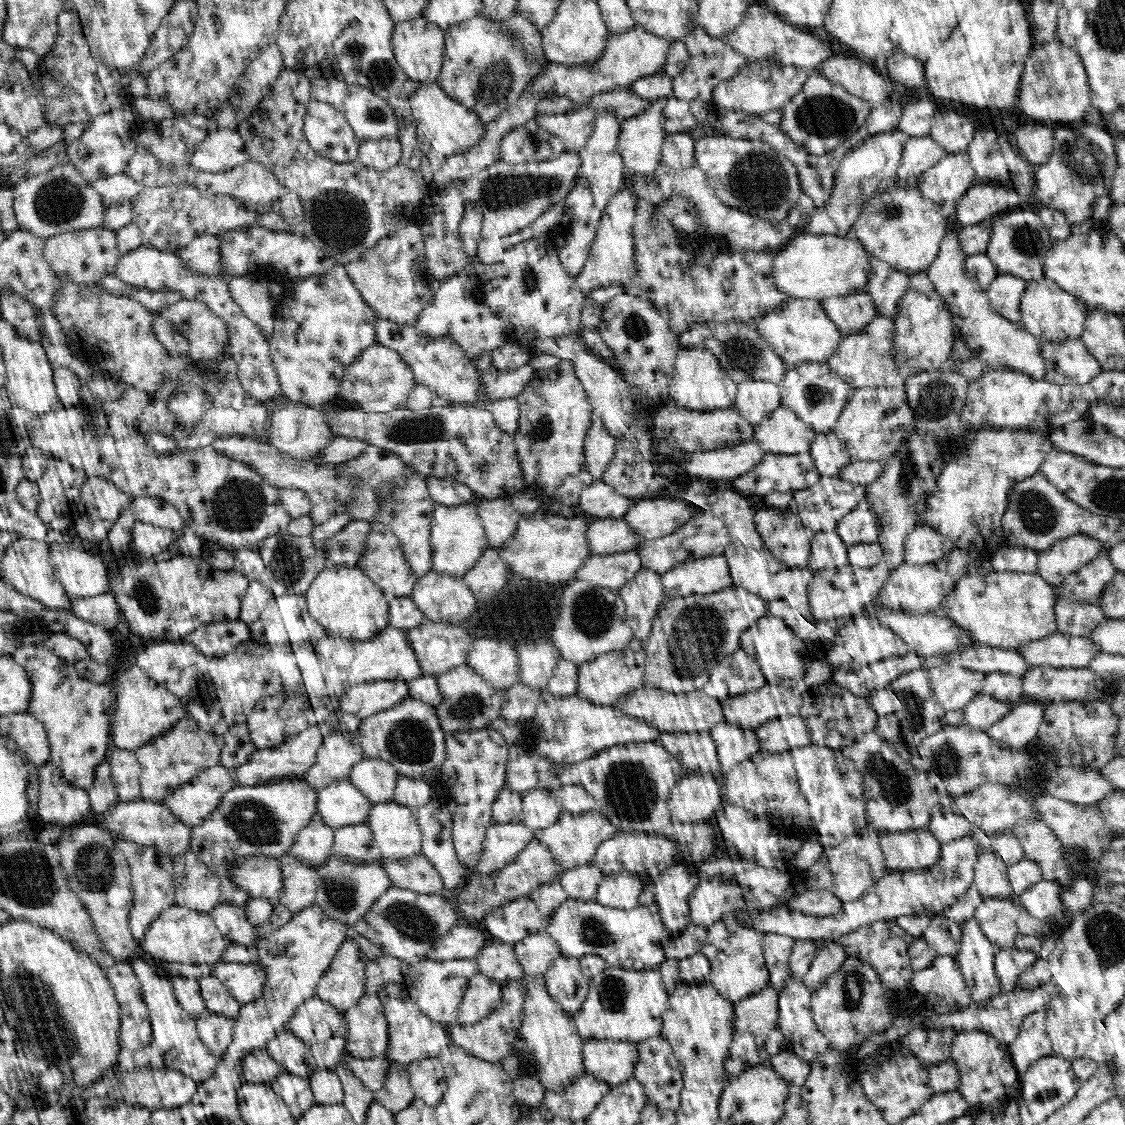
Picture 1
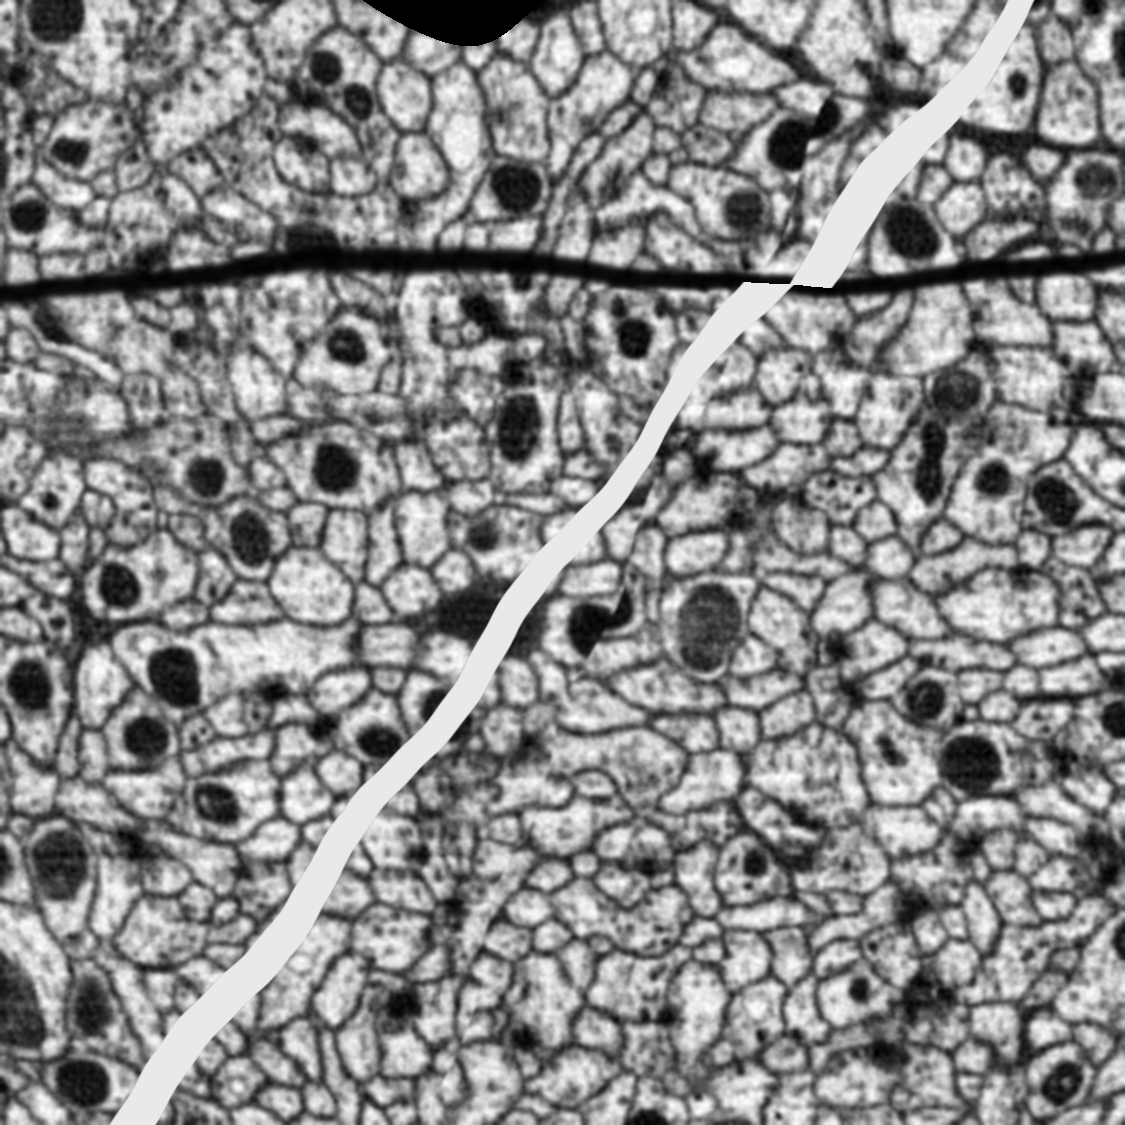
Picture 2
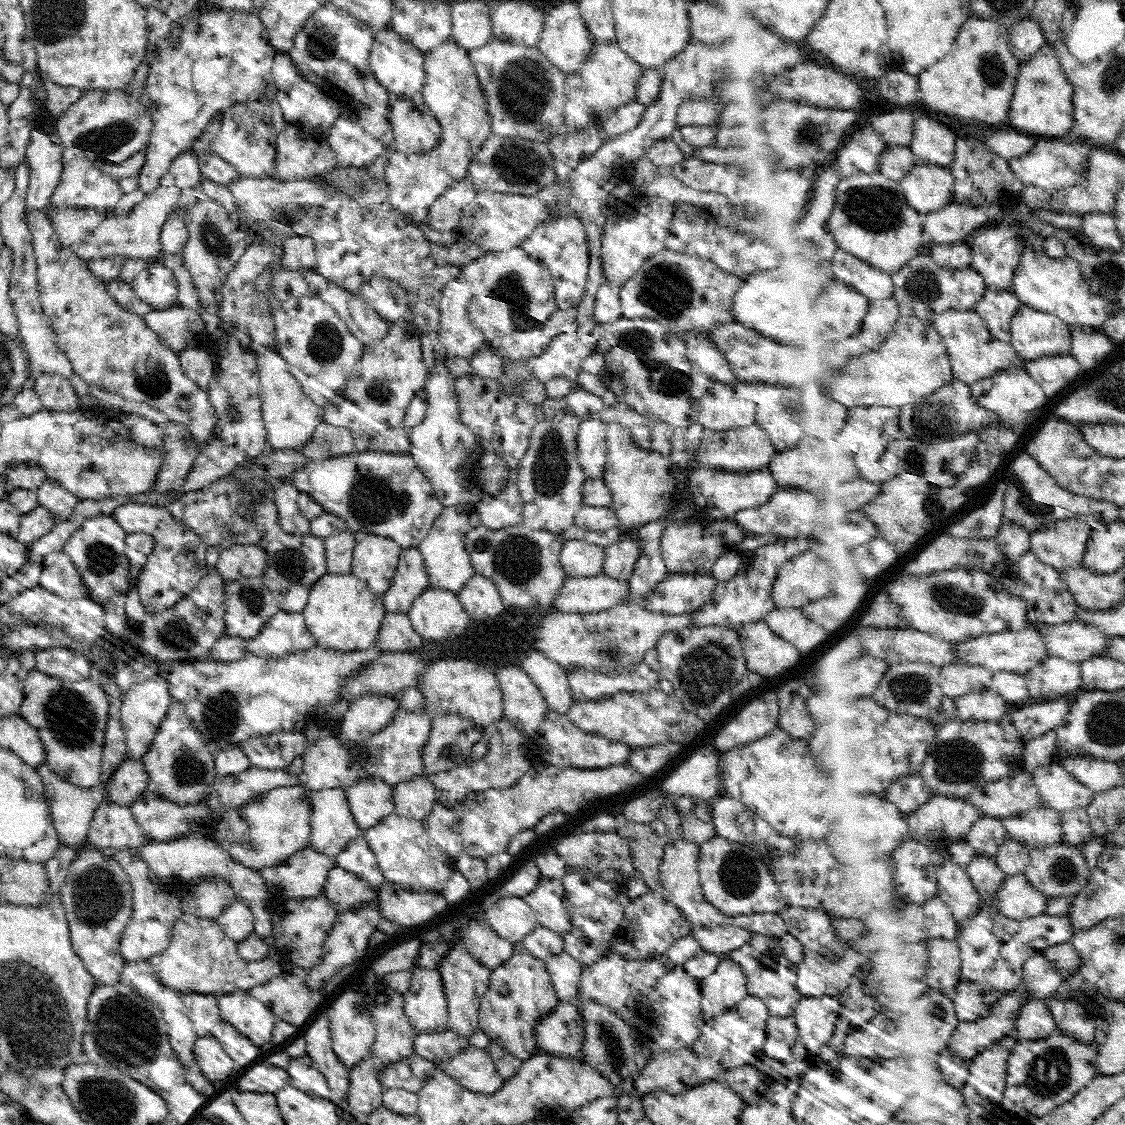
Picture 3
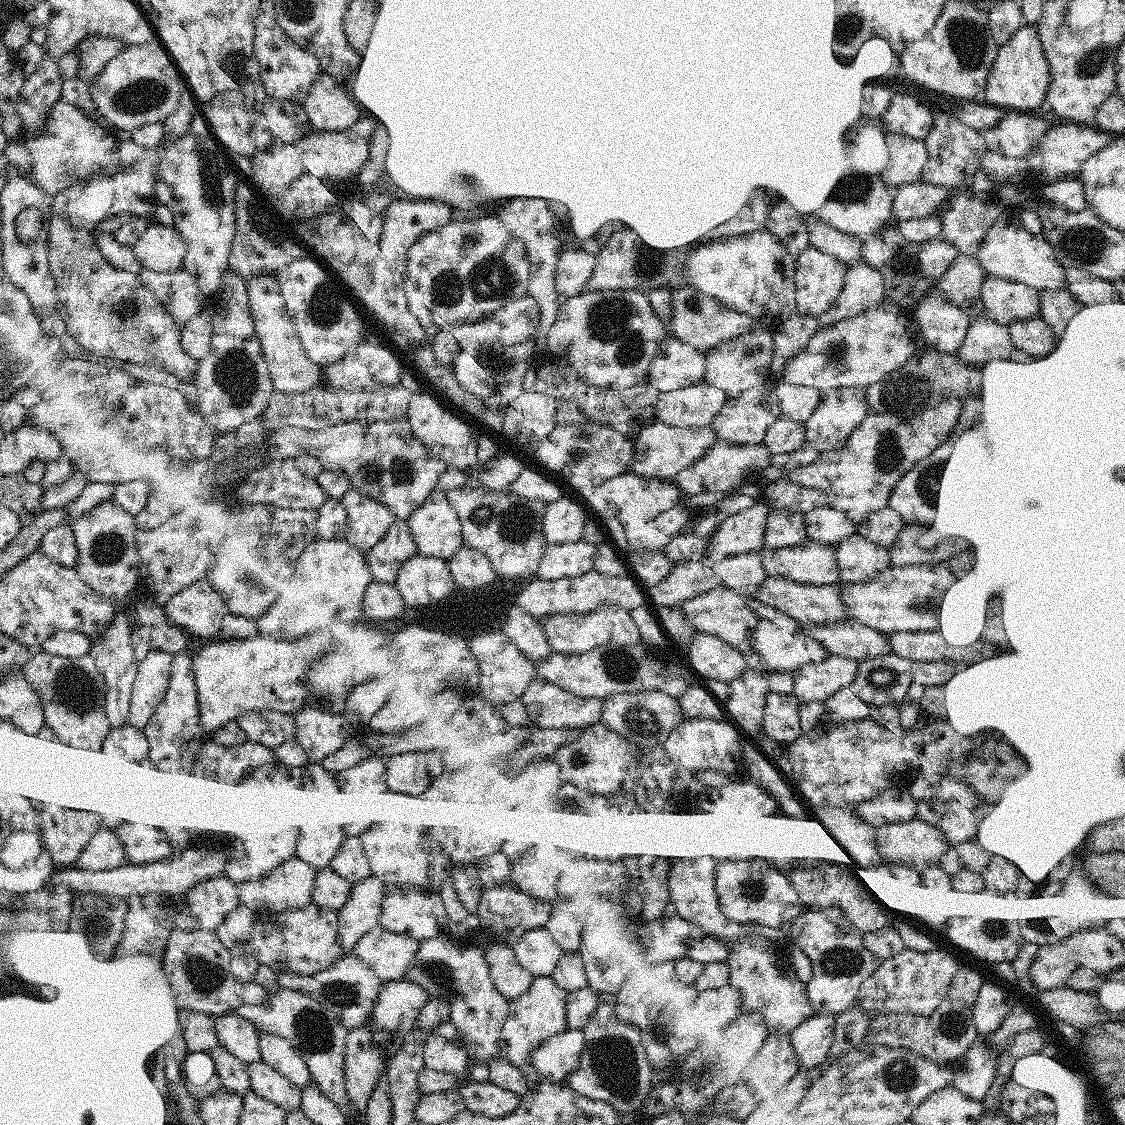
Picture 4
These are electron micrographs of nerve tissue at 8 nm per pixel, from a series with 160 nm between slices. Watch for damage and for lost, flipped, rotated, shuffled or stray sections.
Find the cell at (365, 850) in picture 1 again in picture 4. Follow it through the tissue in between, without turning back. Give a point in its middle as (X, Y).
(350, 862)

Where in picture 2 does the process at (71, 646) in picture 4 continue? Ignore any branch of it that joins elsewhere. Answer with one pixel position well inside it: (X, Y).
(14, 623)

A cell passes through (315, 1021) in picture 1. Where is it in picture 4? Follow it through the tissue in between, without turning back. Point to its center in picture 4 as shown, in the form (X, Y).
(275, 1051)

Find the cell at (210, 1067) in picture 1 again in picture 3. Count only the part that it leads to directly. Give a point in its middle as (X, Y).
(182, 1035)

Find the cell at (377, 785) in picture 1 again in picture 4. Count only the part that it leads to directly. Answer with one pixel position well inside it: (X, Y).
(363, 783)

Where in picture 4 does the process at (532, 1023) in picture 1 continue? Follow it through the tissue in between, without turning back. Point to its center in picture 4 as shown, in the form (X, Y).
(541, 1013)

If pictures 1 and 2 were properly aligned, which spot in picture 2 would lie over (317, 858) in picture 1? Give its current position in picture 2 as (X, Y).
(289, 848)

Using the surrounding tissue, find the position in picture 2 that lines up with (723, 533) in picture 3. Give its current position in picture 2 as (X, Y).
(717, 488)

